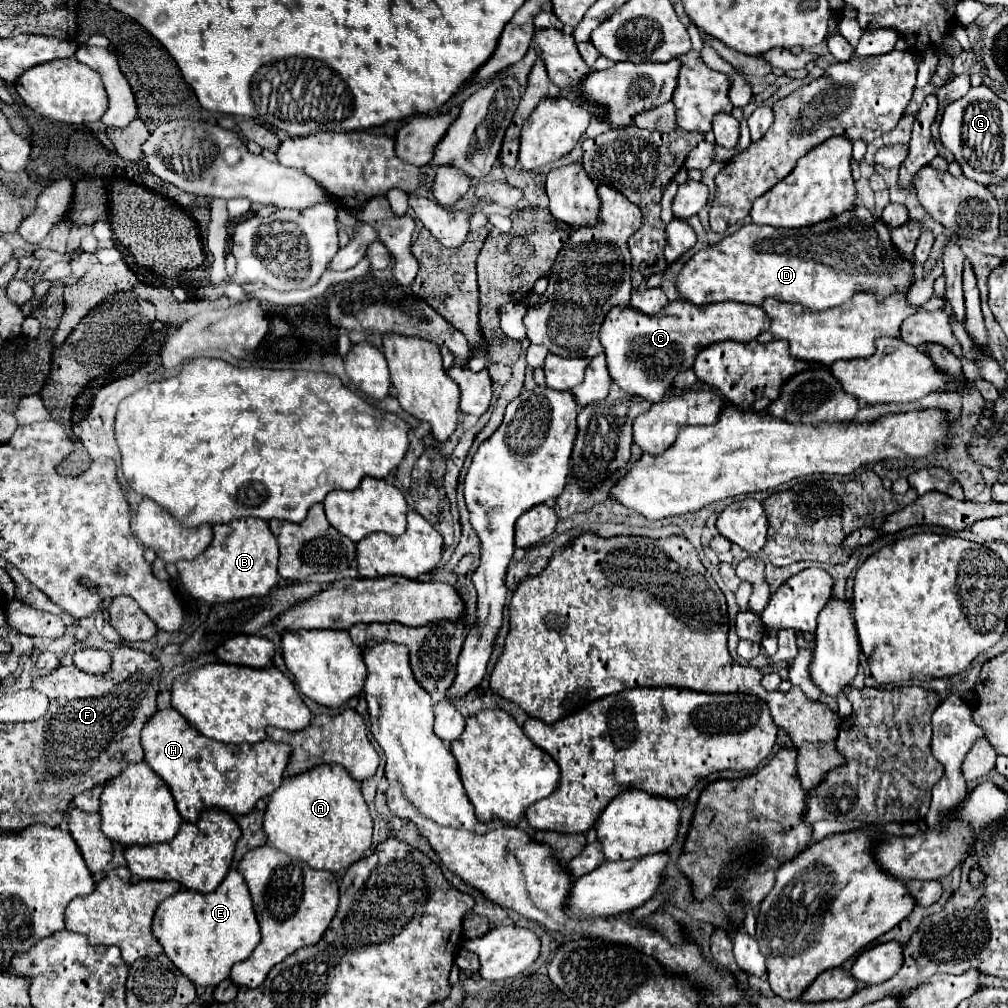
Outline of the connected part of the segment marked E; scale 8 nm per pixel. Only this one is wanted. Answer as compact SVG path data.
M234 867L214 893L202 895L198 891L180 889L180 893L164 899L154 913L152 933L176 969L194 985L202 987L216 987L228 979L232 965L246 959L260 943L260 925L250 893Z

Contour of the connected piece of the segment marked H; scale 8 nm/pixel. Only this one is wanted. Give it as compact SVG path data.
M170 709L158 711L142 729L144 761L170 787L178 813L184 821L196 823L206 809L224 809L232 815L250 813L258 799L270 797L280 785L290 759L290 745L264 739L248 745L226 745L196 733L186 719Z

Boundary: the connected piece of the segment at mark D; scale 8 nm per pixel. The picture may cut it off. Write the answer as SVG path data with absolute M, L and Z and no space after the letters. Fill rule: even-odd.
M856 207L838 217L802 229L776 229L754 223L744 225L736 233L724 237L720 243L708 245L706 249L690 257L676 275L674 285L680 297L696 307L720 301L762 305L764 299L774 297L778 301L802 303L808 309L820 311L842 305L854 295L854 291L874 291L878 299L890 295L894 289L906 291L914 283L914 279L916 267L910 261L898 257L898 251L890 241L890 229L882 225L882 221L868 209Z

